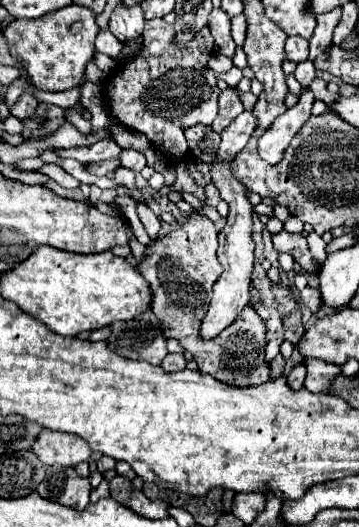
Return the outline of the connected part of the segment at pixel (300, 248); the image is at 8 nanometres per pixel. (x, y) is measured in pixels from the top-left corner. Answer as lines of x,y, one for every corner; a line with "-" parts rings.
279,231
277,235
273,235
273,245
277,251
285,251
285,253
291,253
293,259
299,263
301,269
305,269
309,275
319,275
319,265
317,261
313,263
313,257
309,253
309,247
307,247
307,241
303,235
295,235
295,233
289,233
289,231

